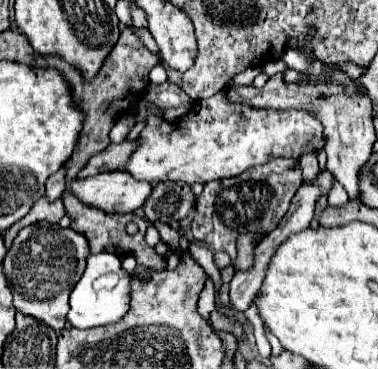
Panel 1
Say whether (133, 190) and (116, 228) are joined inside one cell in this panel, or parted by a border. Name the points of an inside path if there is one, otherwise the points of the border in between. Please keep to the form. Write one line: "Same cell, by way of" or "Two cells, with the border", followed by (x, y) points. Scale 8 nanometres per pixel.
Two cells, with the border (68, 189), (70, 190), (70, 193), (73, 193), (85, 206), (93, 207), (94, 209), (105, 211), (106, 213), (138, 213)

